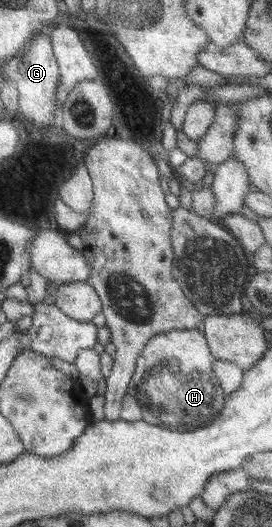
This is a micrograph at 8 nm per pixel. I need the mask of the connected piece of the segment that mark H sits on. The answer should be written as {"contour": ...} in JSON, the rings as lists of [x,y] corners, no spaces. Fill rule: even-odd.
{"contour":[[[200,329],[171,330],[151,337],[138,357],[129,395],[140,404],[142,419],[177,431],[209,425],[226,404],[228,393],[215,380],[214,362],[206,334]]]}

